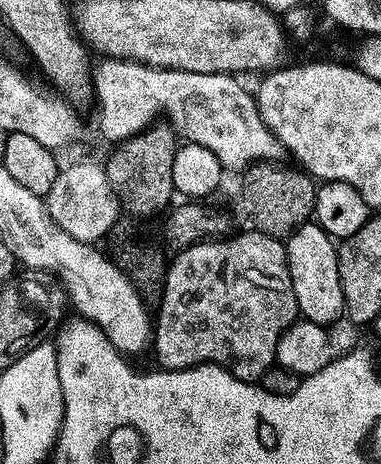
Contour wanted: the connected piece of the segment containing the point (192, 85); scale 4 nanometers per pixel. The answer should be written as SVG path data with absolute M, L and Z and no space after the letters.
M103 57L93 67L92 81L97 103L100 102L100 130L112 144L123 143L165 118L179 139L210 150L221 162L222 167L230 172L243 172L257 162L276 162L284 154L282 145L264 123L257 108L257 99L248 94L235 75L164 70L138 62Z

